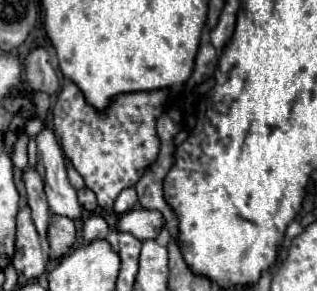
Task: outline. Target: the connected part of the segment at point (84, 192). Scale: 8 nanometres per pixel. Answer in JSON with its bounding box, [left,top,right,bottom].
[78,188,96,210]

